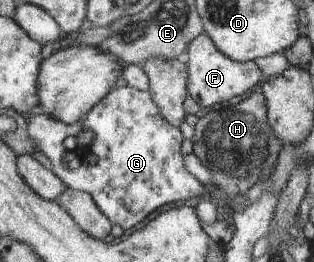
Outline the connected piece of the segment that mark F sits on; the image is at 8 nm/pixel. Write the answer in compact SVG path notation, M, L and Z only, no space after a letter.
M205 32L190 43L184 57L188 69L188 89L192 99L202 107L212 107L216 103L238 97L261 79L261 69L253 61L238 62L222 53Z

